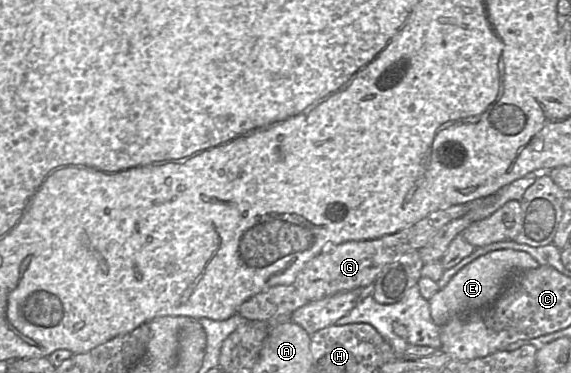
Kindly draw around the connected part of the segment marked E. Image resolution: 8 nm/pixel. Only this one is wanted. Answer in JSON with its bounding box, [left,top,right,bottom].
[428,249,539,327]

